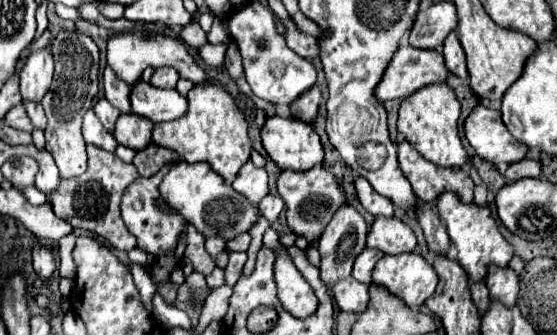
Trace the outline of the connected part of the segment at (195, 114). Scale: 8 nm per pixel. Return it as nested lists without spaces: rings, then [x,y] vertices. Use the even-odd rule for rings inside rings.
[[[200,85],[200,89],[190,91],[190,111],[174,121],[156,123],[152,141],[162,147],[170,147],[180,153],[180,157],[188,163],[206,161],[210,167],[224,177],[226,185],[232,185],[240,167],[250,159],[252,143],[248,139],[248,125],[240,109],[236,107],[230,93],[218,85]]]

